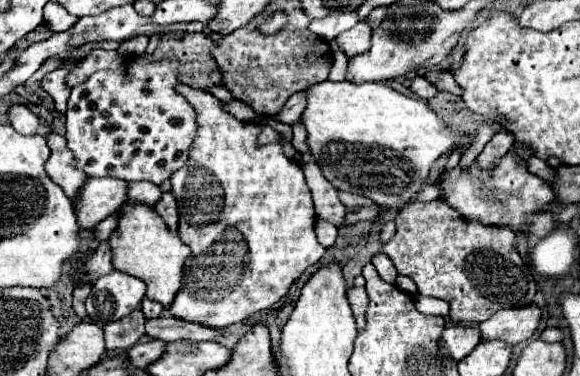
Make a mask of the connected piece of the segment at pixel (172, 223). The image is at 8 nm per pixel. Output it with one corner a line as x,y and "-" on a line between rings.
164,193
162,199
154,205
154,209
166,221
168,229
174,231
174,233
178,233
178,203
176,203
174,195
172,193

